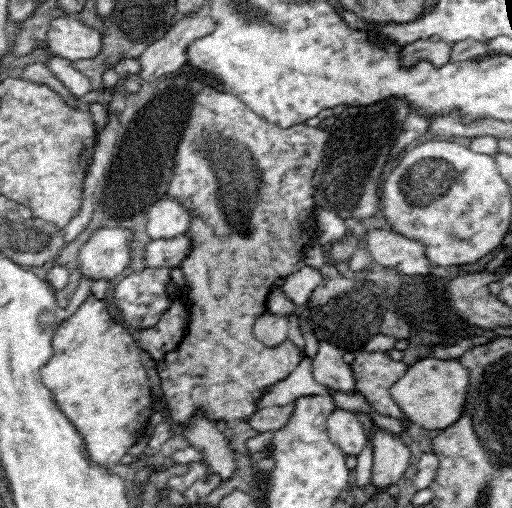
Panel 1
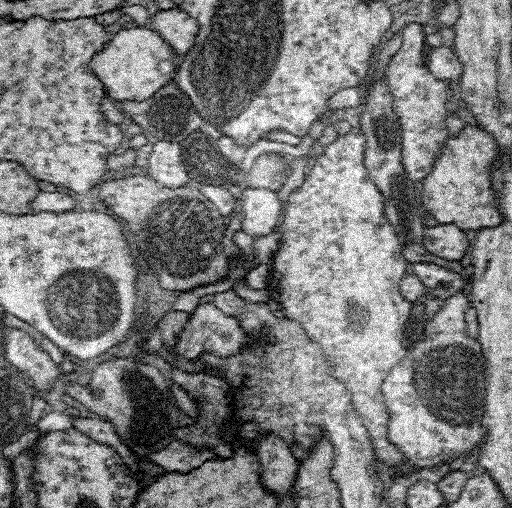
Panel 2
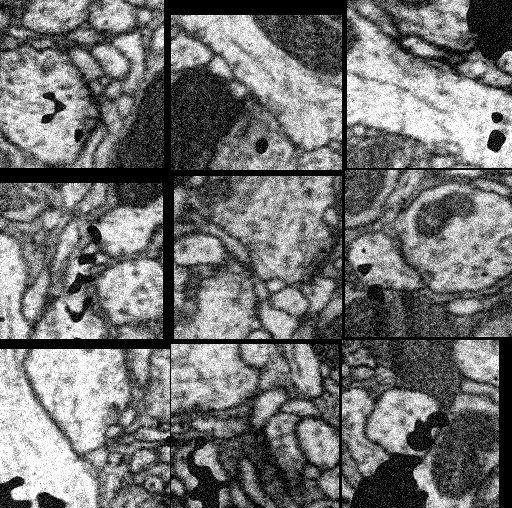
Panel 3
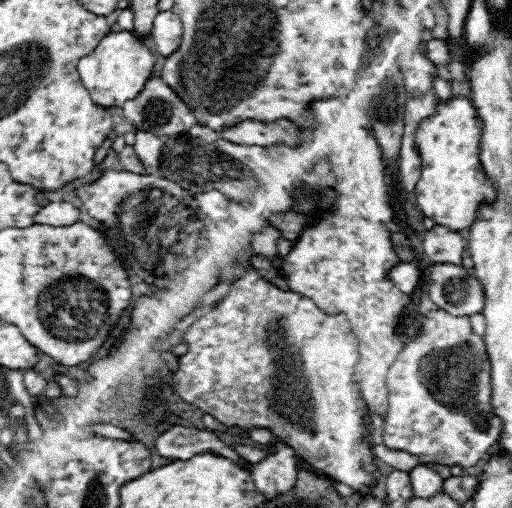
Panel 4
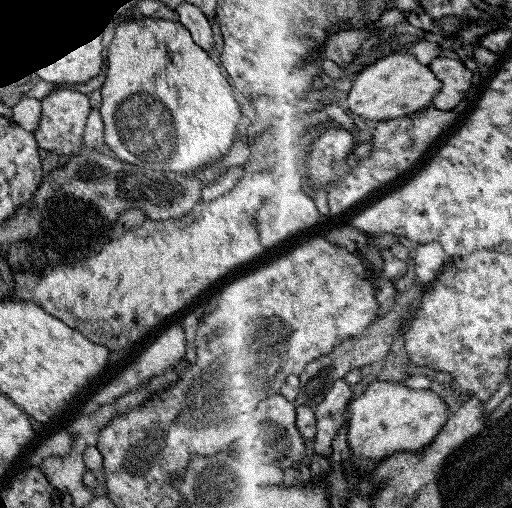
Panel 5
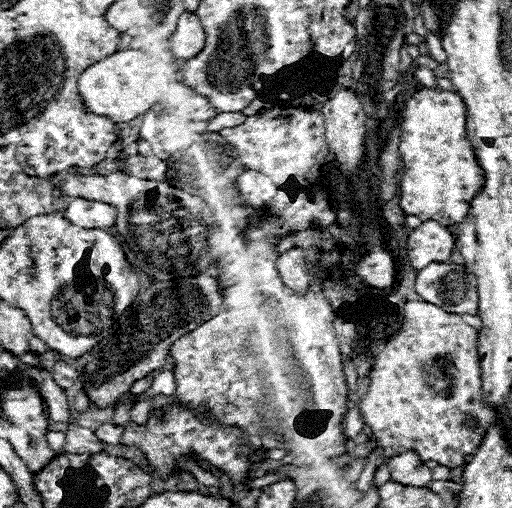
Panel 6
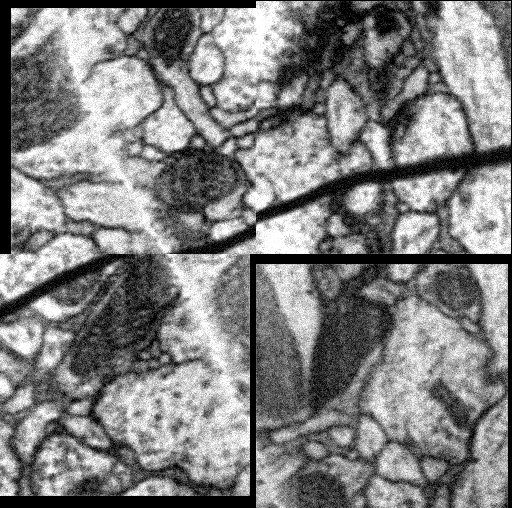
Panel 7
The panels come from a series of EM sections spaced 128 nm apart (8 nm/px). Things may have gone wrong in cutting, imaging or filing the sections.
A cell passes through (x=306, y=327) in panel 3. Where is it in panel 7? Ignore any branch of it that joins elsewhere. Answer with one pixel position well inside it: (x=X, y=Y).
(x=170, y=36)

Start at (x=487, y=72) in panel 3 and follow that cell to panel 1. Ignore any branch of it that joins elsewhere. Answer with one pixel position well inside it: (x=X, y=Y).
(x=437, y=52)

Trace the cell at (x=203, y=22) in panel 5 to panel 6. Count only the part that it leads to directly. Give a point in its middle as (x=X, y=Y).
(x=92, y=215)

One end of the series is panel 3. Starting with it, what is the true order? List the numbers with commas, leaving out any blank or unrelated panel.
3, 1, 7, 6, 4, 2, 5

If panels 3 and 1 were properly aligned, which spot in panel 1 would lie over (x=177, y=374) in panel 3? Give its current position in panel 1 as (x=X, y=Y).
(x=198, y=385)

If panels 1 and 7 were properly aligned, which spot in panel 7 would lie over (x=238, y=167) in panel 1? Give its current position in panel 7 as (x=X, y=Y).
(x=243, y=307)

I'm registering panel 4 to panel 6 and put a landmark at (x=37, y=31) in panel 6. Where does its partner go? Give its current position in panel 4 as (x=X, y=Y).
(x=37, y=18)

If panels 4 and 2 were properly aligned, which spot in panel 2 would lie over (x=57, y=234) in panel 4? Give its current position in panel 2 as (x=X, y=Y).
(x=69, y=223)

